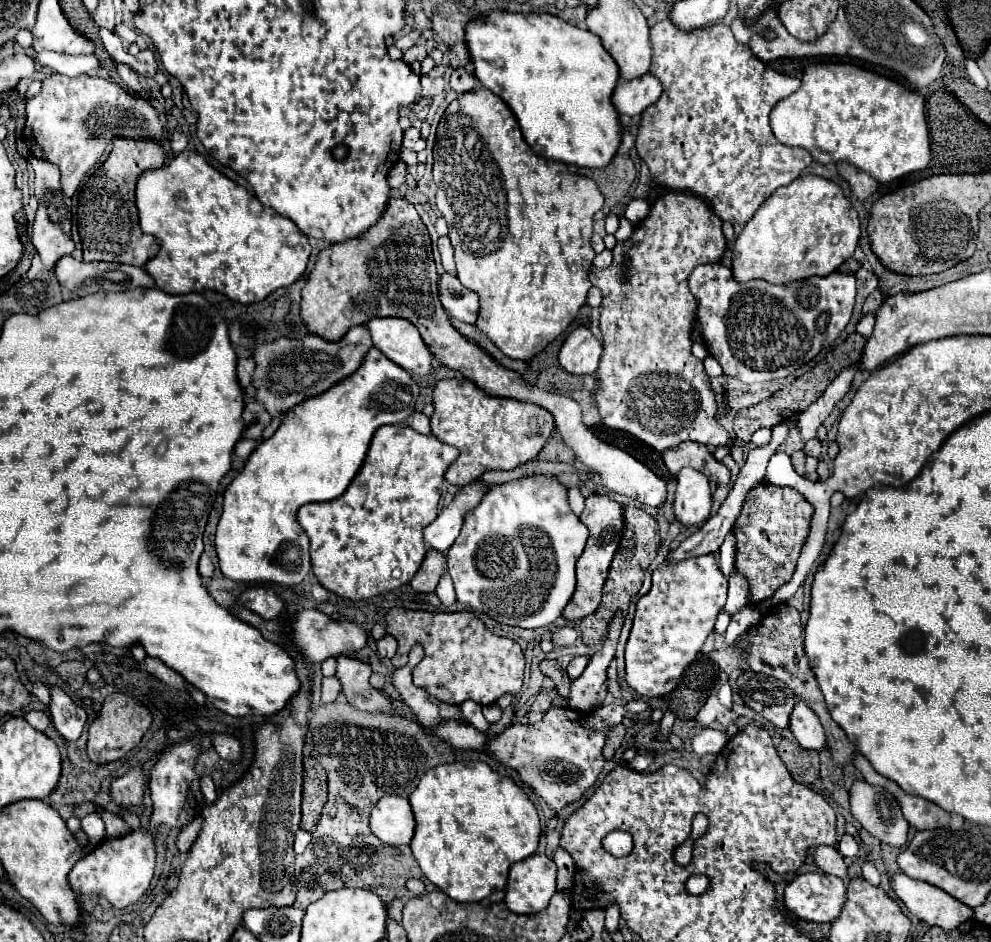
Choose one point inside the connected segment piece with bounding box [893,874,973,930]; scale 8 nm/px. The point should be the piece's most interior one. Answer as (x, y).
(937, 908)

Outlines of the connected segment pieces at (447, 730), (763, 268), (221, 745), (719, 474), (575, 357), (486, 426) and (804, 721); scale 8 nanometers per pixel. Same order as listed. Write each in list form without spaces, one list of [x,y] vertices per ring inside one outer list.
[[[443,722],[437,730],[433,730],[433,734],[445,742],[451,742],[451,746],[463,750],[477,750],[487,744],[487,736],[483,732],[457,722]]]
[[[805,174],[795,178],[791,184],[777,188],[745,224],[733,246],[733,276],[741,282],[747,282],[751,278],[763,278],[771,284],[787,284],[791,280],[801,280],[815,274],[827,276],[853,256],[859,244],[859,236],[859,216],[851,202],[845,198],[839,184],[821,176]]]
[[[215,734],[213,748],[225,760],[233,760],[233,762],[241,760],[241,742],[231,734]]]
[[[683,442],[679,446],[667,448],[663,452],[663,462],[673,476],[677,476],[681,468],[689,466],[705,474],[711,482],[717,482],[717,484],[729,482],[729,470],[721,462],[717,462],[703,444],[697,444],[697,442]]]
[[[579,326],[565,338],[559,350],[559,364],[569,374],[593,374],[599,366],[601,352],[603,348],[589,328]]]
[[[467,378],[439,380],[433,390],[435,412],[431,416],[431,432],[445,444],[455,446],[461,454],[447,468],[445,480],[455,486],[465,486],[489,470],[513,470],[533,460],[553,430],[553,416],[535,404],[513,398],[491,396]]]
[[[803,702],[795,704],[791,718],[789,718],[789,730],[803,748],[823,750],[823,746],[825,746],[823,726],[821,726],[819,718],[813,714],[813,710],[807,708]]]

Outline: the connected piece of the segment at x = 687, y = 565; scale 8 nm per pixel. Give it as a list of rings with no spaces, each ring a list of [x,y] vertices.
[[[713,554],[697,556],[683,560],[675,566],[661,564],[653,572],[653,586],[651,590],[641,596],[635,604],[635,618],[633,628],[625,646],[625,664],[627,664],[627,684],[629,688],[637,690],[643,698],[663,698],[671,694],[677,688],[677,682],[685,670],[687,664],[695,660],[695,656],[701,652],[707,636],[713,632],[715,618],[719,614],[719,608],[723,608],[727,598],[727,578],[717,566],[717,560]]]

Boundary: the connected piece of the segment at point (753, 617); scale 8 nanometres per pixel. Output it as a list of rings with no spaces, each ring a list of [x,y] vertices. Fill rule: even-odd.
[[[745,607],[735,613],[725,633],[725,644],[730,647],[733,642],[740,636],[750,625],[759,622],[760,612],[752,607]]]

